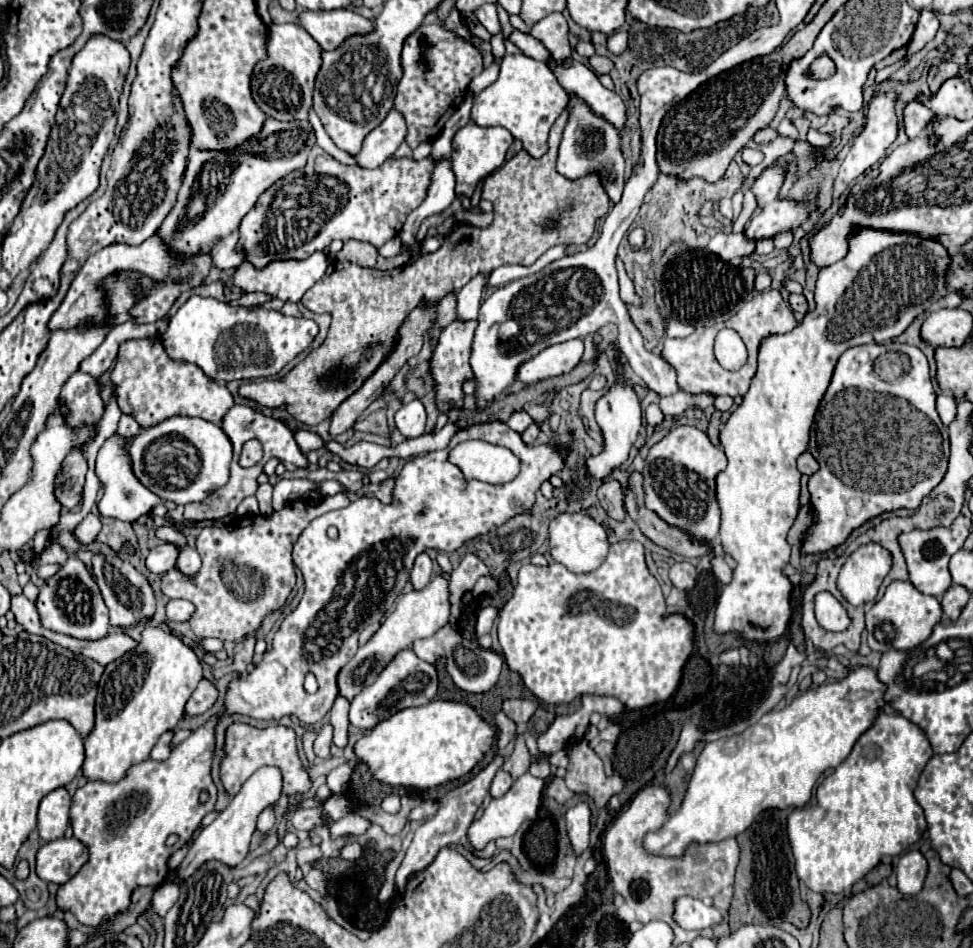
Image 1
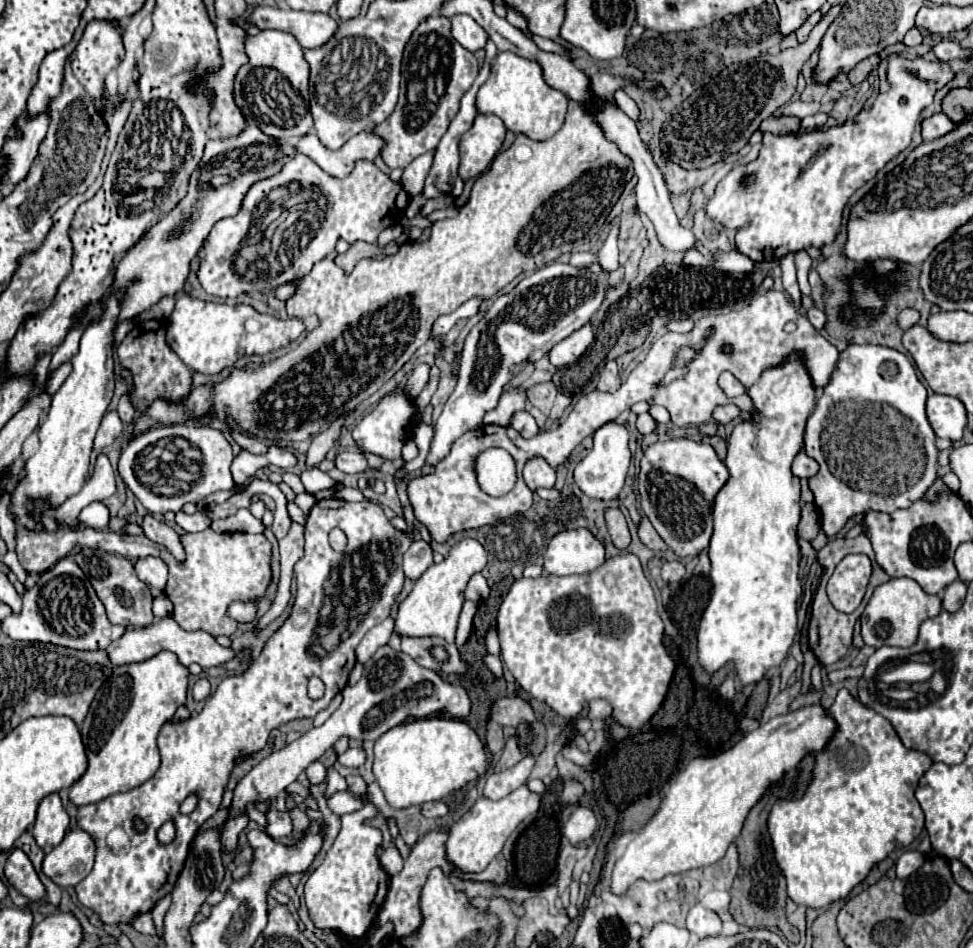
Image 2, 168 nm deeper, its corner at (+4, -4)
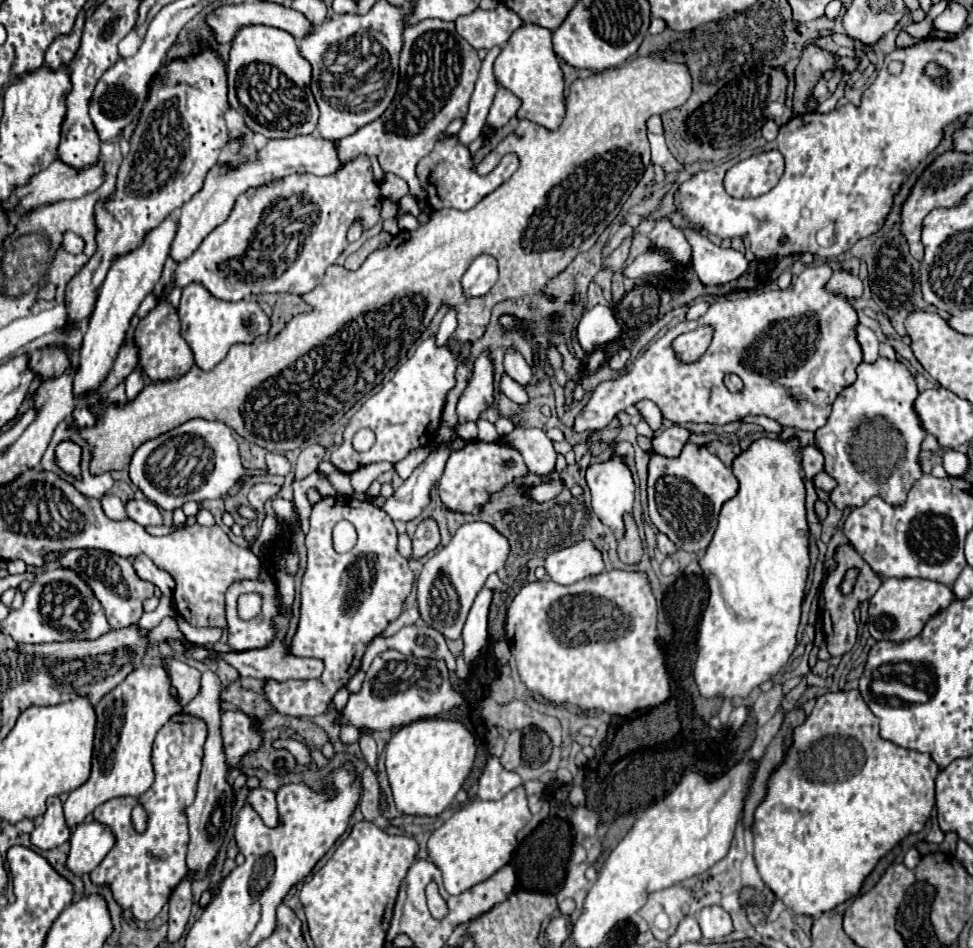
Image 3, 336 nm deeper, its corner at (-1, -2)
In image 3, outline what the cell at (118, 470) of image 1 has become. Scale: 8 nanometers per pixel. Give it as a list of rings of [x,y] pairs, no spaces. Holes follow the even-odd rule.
[[[134,370],[128,378],[126,378],[126,398],[128,400],[134,400],[144,388],[144,380],[142,380],[142,374],[138,370]]]

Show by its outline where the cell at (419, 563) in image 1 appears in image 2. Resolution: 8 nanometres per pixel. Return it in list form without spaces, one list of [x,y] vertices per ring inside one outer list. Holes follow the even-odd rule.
[[[413,540],[403,554],[403,572],[407,578],[417,580],[433,564],[433,550],[425,540]]]

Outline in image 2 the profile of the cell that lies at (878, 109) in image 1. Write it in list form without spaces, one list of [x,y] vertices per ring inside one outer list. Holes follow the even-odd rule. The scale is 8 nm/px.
[[[899,54],[889,58],[887,64],[887,80],[889,80],[889,92],[879,94],[875,102],[871,104],[871,110],[861,110],[853,118],[847,118],[841,124],[835,124],[831,128],[817,128],[809,132],[795,132],[795,134],[785,134],[785,136],[775,136],[775,134],[765,134],[763,136],[763,148],[757,156],[757,160],[749,164],[739,164],[735,166],[715,188],[715,194],[707,200],[705,204],[705,214],[713,222],[721,224],[723,228],[735,230],[737,232],[737,242],[739,250],[745,252],[753,262],[763,262],[763,260],[779,260],[789,252],[799,252],[805,250],[807,246],[813,248],[823,248],[827,244],[833,244],[839,230],[841,230],[841,214],[853,196],[855,190],[859,190],[863,184],[875,178],[875,174],[893,158],[897,158],[905,148],[909,148],[913,130],[917,124],[919,114],[923,108],[927,108],[933,102],[933,96],[939,88],[945,88],[951,80],[955,78],[955,72],[949,68],[949,64],[939,62],[939,60],[925,60],[925,58],[903,58]],[[909,69],[916,70],[917,76],[909,76],[906,72]],[[825,148],[821,156],[817,156],[817,150]],[[809,160],[813,160],[811,168],[807,168]],[[755,172],[757,182],[753,186],[743,188],[735,178],[741,178],[743,174]],[[745,240],[745,244],[741,242]]]

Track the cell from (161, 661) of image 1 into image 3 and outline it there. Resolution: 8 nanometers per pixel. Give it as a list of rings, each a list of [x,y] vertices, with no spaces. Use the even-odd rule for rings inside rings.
[[[140,666],[132,670],[112,692],[108,692],[94,708],[96,738],[92,756],[92,774],[64,802],[68,826],[80,824],[92,810],[110,798],[140,796],[154,780],[152,742],[156,732],[178,712],[182,712],[180,696],[170,692],[170,676],[164,666]]]

